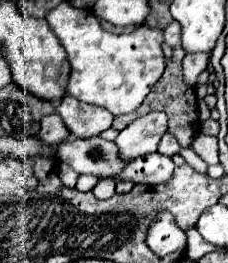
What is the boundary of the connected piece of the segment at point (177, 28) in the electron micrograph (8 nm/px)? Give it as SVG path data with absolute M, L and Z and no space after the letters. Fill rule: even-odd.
M172 22L164 28L166 32L166 44L168 46L180 46L182 48L182 26L178 22Z

